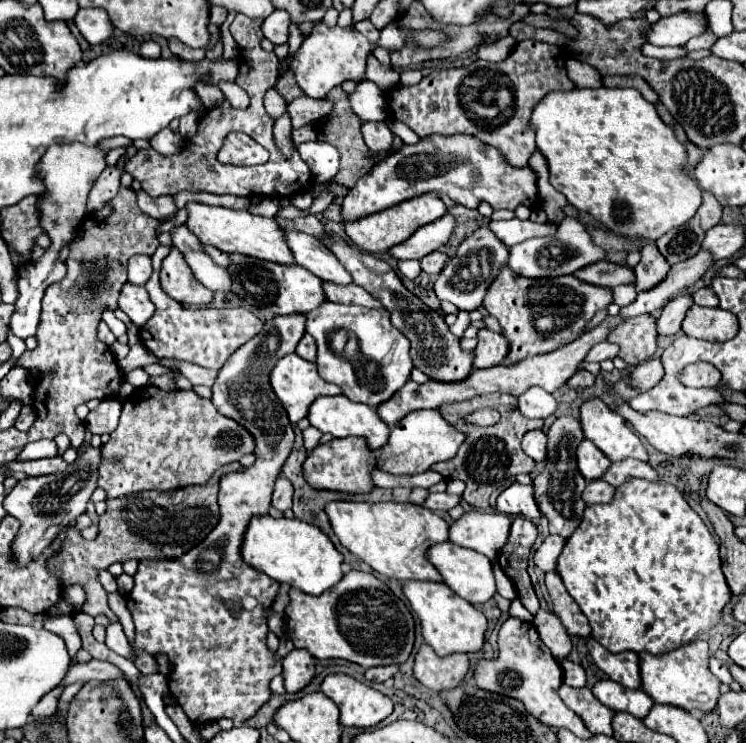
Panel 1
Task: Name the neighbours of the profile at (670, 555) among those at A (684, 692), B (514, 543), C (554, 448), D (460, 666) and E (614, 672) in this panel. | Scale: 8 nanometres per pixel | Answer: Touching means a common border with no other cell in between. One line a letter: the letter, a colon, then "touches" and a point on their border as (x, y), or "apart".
A: touches (669, 651)
B: apart
C: touches (579, 523)
D: apart
E: touches (611, 651)

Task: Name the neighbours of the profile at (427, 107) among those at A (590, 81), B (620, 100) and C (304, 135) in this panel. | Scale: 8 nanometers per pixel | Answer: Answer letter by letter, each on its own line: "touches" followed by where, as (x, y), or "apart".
A: touches (567, 73)
B: touches (532, 112)
C: apart

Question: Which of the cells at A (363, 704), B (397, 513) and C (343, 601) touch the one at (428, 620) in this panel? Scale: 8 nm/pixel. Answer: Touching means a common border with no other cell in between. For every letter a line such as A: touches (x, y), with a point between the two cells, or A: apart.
A: apart
B: touches (422, 580)
C: touches (411, 611)

